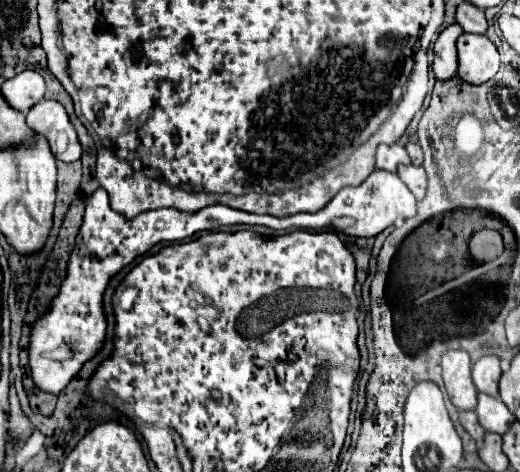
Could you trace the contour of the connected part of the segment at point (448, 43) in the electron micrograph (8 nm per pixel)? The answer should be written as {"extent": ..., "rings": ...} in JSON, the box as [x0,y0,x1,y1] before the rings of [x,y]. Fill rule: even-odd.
{"extent":[433,24,463,80],"rings":[[[449,24],[443,28],[435,40],[435,60],[433,60],[433,72],[437,80],[449,80],[457,76],[457,60],[455,60],[455,40],[463,34],[463,28],[459,24]]]}

